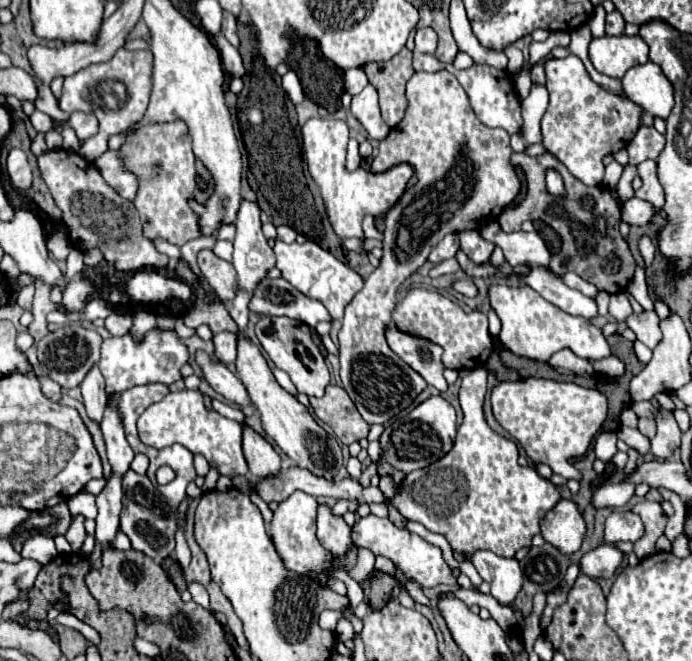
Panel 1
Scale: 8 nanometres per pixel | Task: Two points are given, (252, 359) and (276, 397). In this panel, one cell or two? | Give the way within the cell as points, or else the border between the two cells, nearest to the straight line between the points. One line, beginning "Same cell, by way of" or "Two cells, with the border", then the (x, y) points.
Same cell, by way of (264, 379)

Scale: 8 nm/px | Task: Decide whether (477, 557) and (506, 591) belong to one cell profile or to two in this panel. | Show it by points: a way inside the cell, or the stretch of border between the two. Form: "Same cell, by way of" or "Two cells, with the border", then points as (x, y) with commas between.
Same cell, by way of (489, 557), (503, 566)

